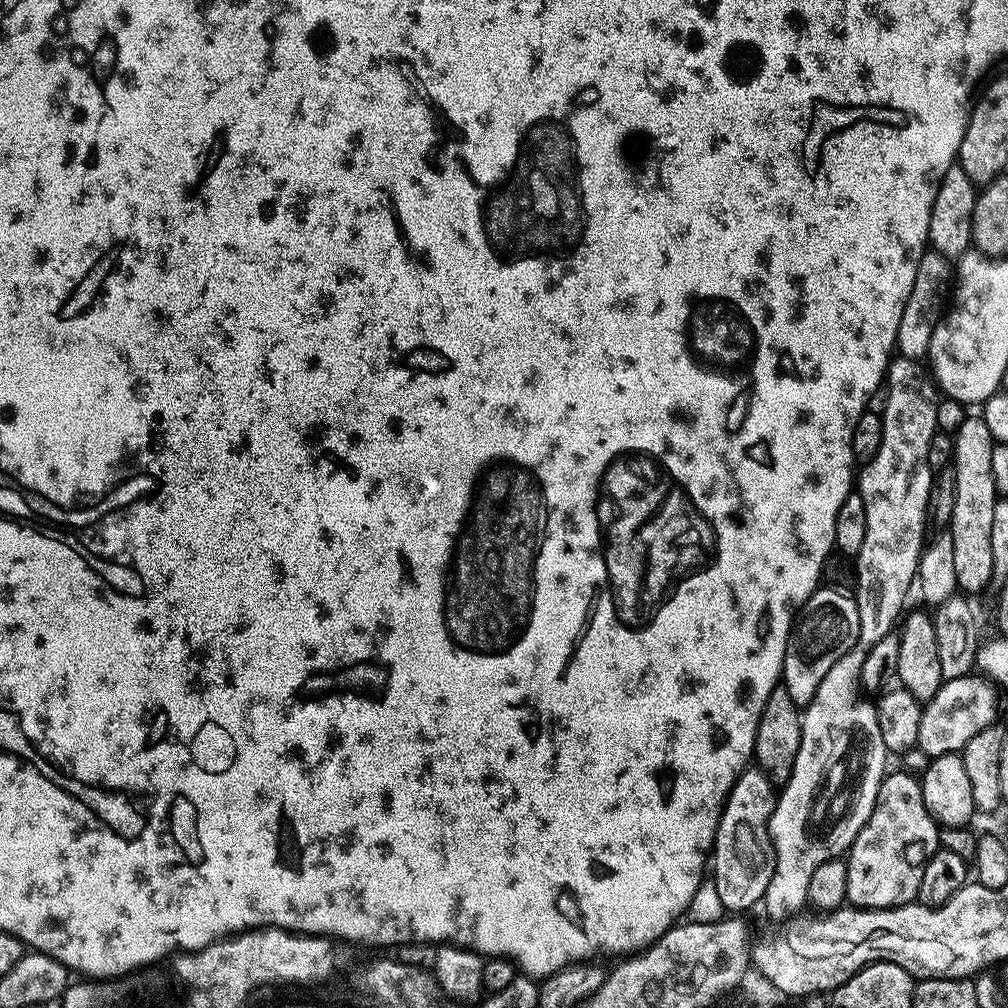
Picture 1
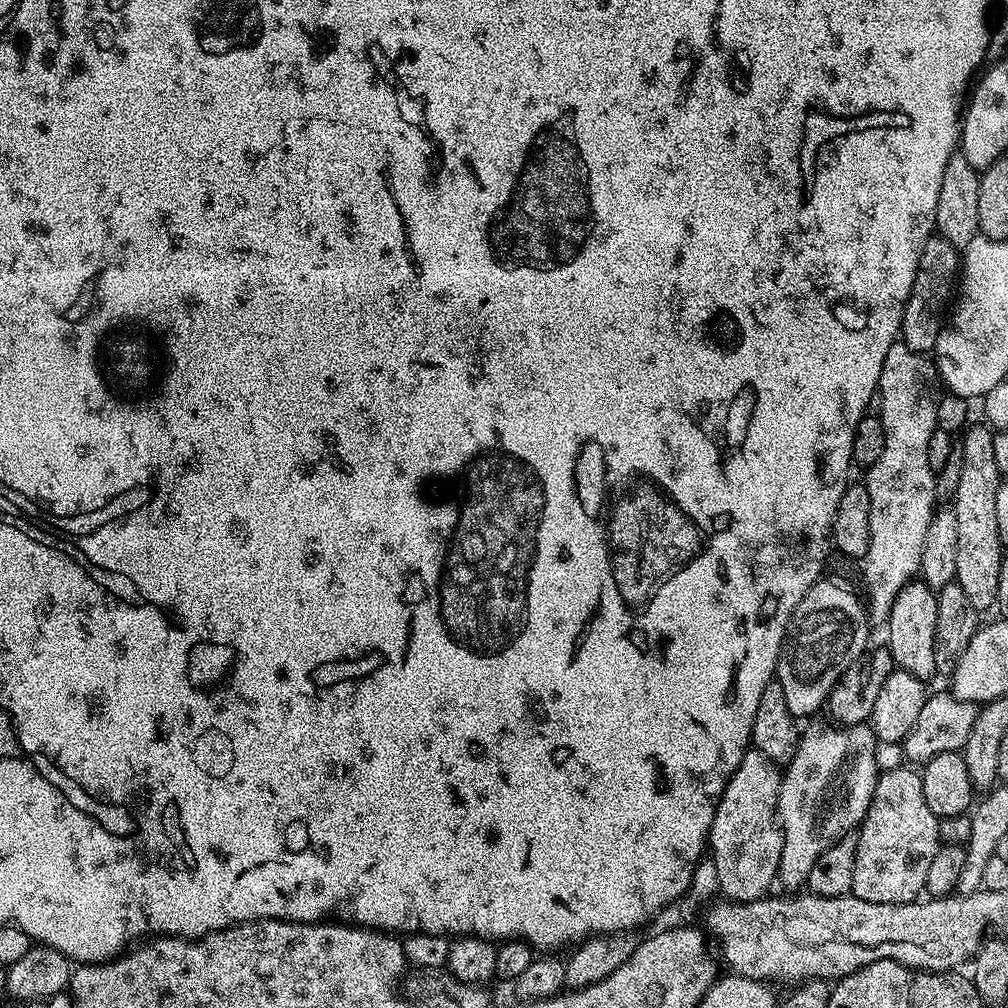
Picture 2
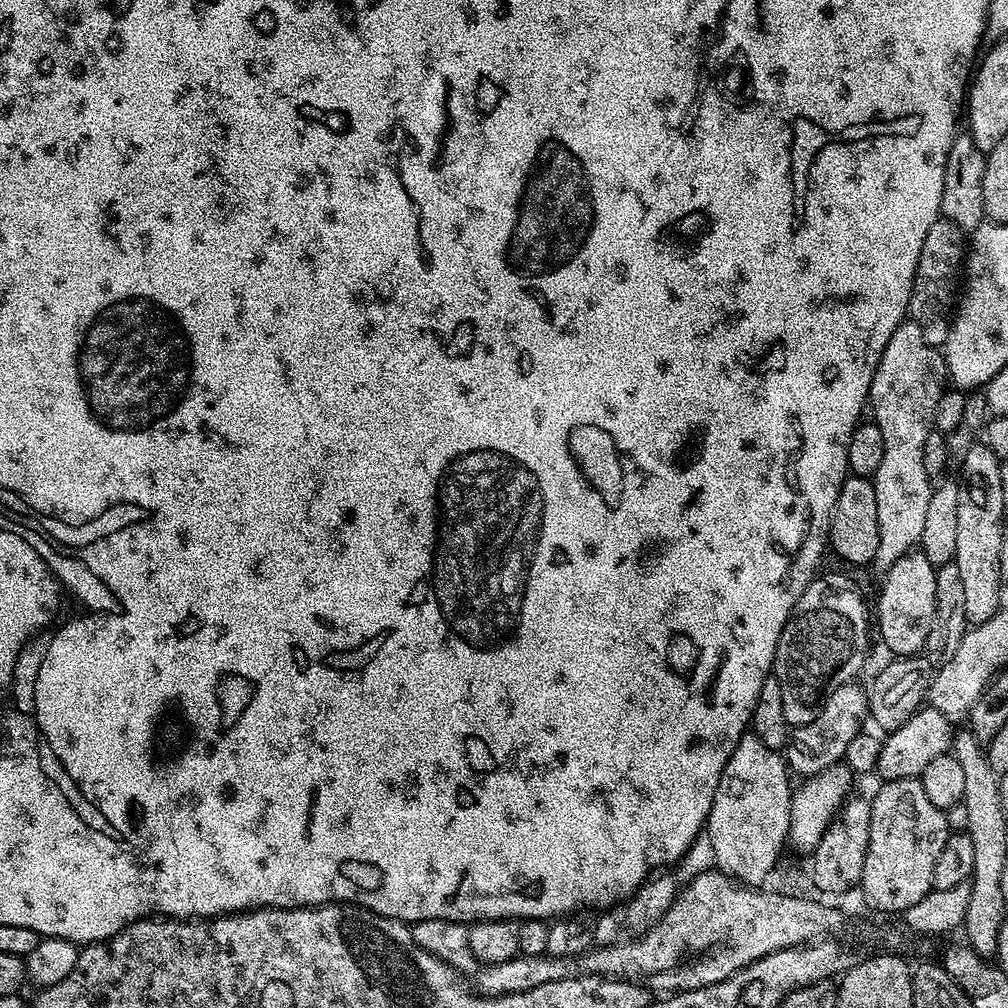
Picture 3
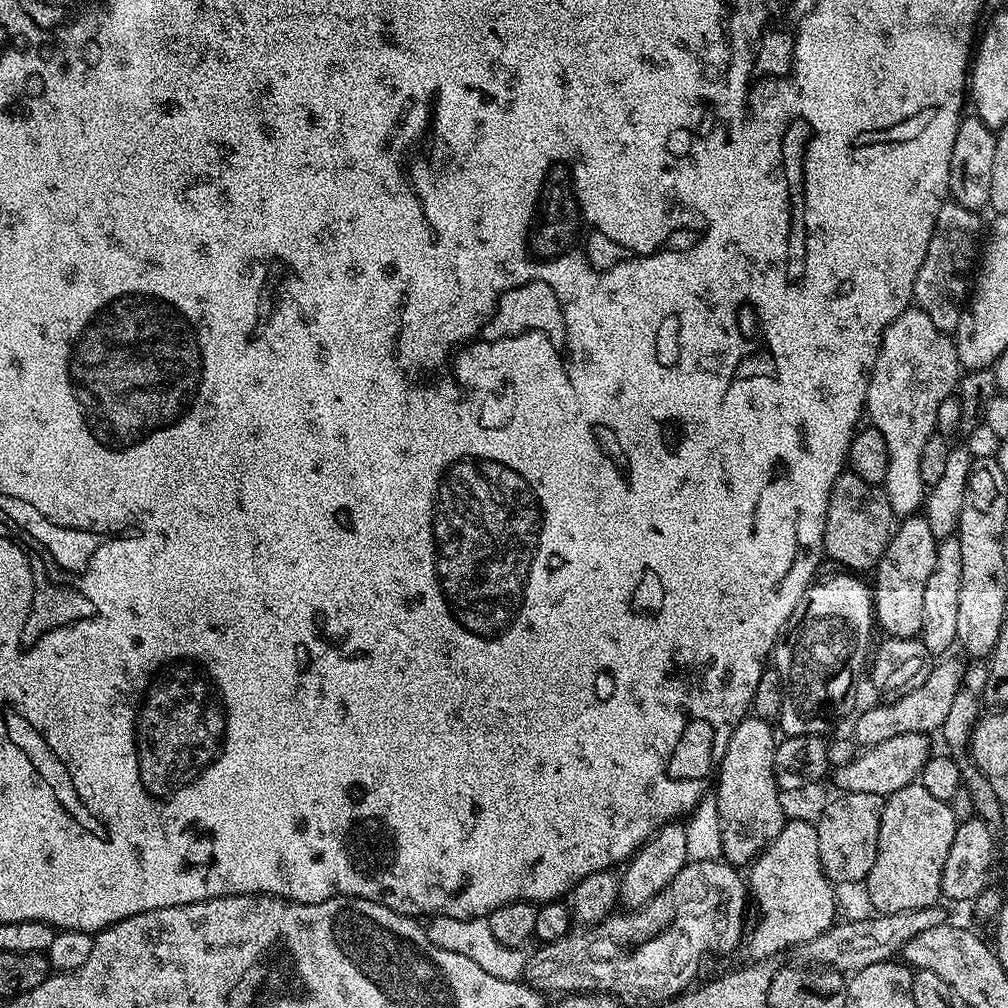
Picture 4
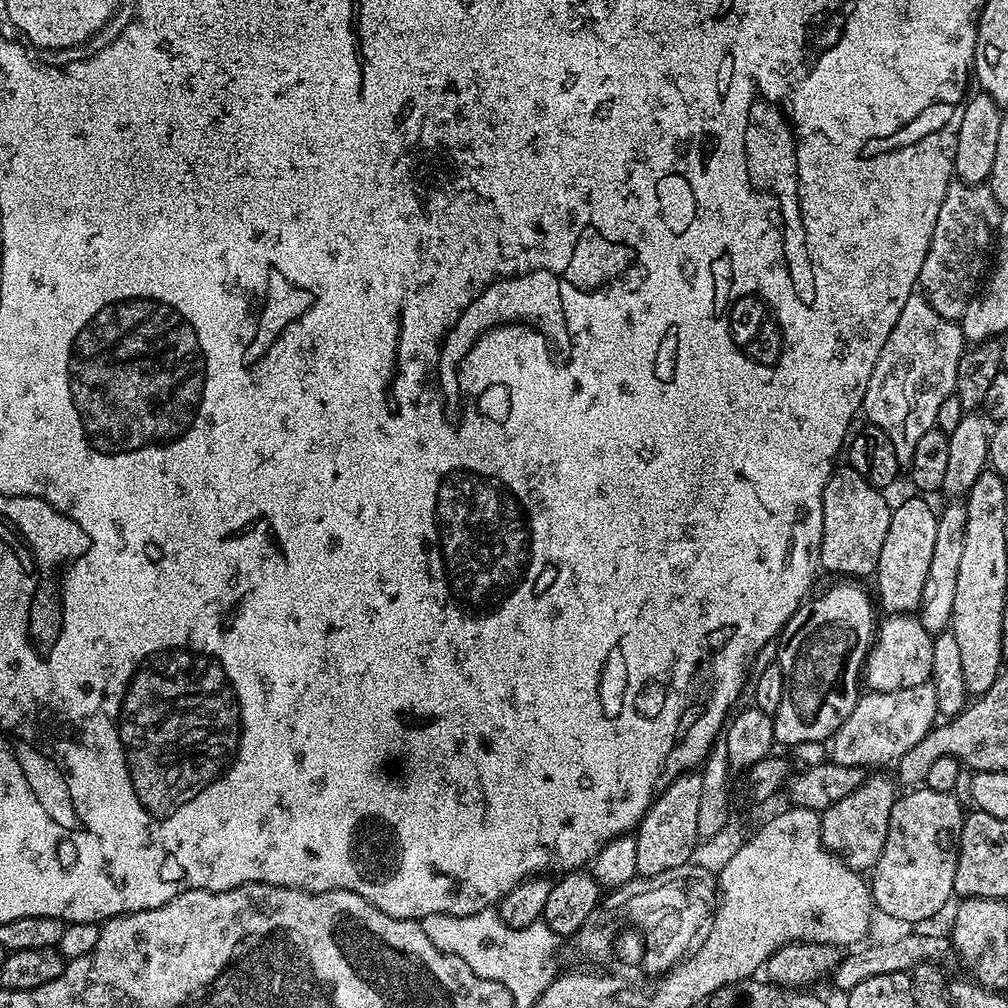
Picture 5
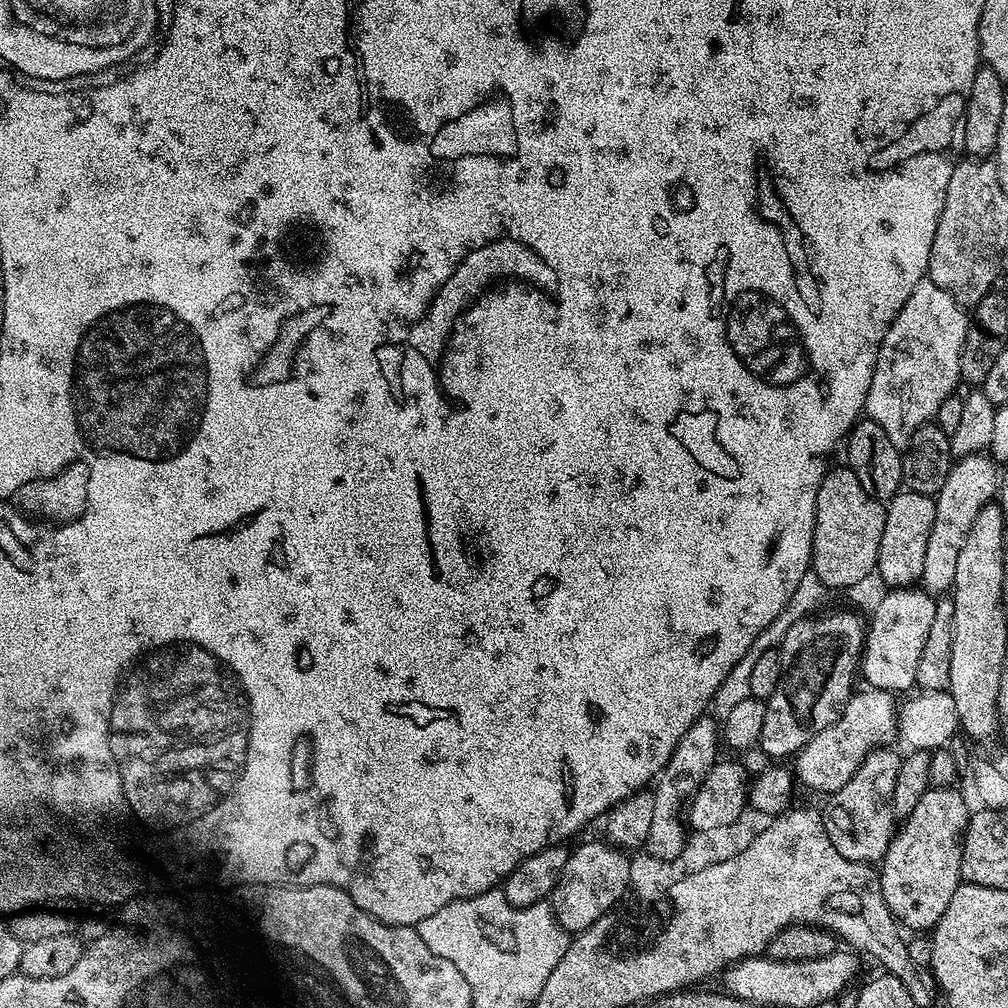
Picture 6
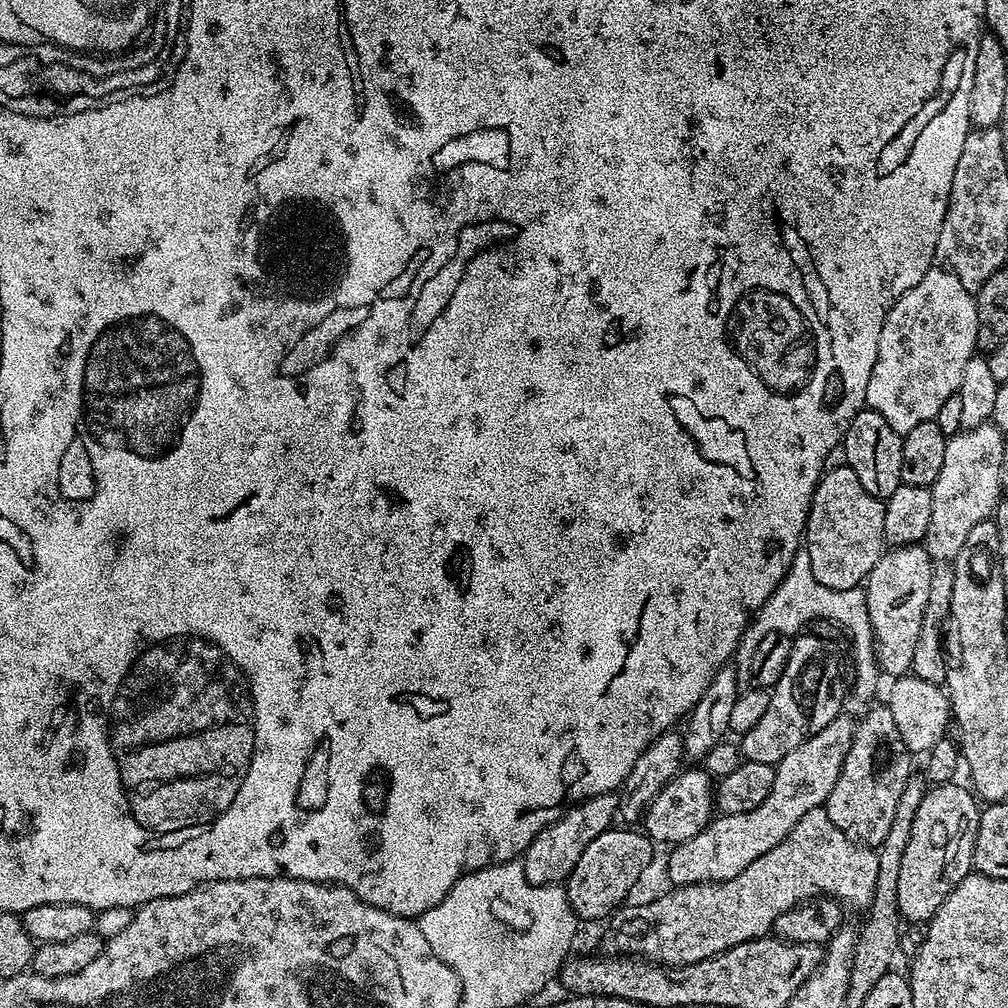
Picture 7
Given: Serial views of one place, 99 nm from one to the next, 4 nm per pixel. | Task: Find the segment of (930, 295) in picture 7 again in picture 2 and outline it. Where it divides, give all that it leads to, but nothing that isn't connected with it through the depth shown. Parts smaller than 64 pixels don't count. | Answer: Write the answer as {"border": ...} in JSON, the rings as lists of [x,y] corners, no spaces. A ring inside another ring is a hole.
{"border":[[[897,342],[890,346],[890,354],[886,354],[886,362],[882,362],[882,374],[880,375],[880,387],[878,391],[882,394],[882,410],[880,411],[880,421],[886,430],[886,450],[882,450],[882,458],[878,458],[878,462],[874,462],[874,466],[867,469],[866,483],[868,493],[870,494],[870,550],[866,550],[862,567],[864,567],[864,588],[868,591],[868,600],[866,596],[866,611],[869,621],[873,625],[887,625],[888,616],[892,613],[894,606],[894,598],[898,598],[901,590],[907,584],[913,583],[914,577],[920,571],[920,563],[922,562],[922,546],[926,546],[926,530],[930,530],[930,522],[932,514],[938,507],[938,501],[935,496],[935,480],[936,473],[932,471],[930,462],[926,458],[926,446],[930,442],[930,434],[934,434],[936,429],[936,419],[938,418],[938,402],[942,395],[942,381],[940,373],[936,370],[936,365],[923,352],[915,352],[910,350],[910,346],[906,346],[903,342]]]}

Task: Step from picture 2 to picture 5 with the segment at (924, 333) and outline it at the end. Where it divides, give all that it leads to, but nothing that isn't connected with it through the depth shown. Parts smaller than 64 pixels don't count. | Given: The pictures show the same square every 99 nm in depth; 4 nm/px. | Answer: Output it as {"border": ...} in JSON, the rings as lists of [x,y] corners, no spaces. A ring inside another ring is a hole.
{"border":[[[953,179],[946,190],[946,198],[942,198],[942,207],[938,210],[938,222],[934,222],[934,234],[930,238],[930,250],[926,250],[926,262],[922,262],[919,291],[947,320],[960,321],[964,316],[966,306],[975,300],[982,288],[982,281],[990,268],[990,252],[988,247],[993,247],[994,237],[997,235],[1002,209],[1000,203],[994,198],[992,189],[987,183],[964,184],[958,179]]]}

